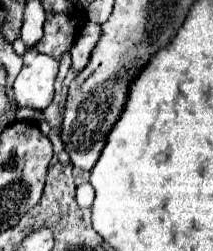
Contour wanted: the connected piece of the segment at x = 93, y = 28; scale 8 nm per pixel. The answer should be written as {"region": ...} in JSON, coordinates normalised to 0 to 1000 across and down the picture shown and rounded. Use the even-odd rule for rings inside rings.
{"region":[[[408,92],[390,108],[390,124],[362,139],[352,155],[352,179],[333,195],[333,235],[343,235],[343,291],[380,291],[418,243],[418,219],[427,203],[446,195],[455,163],[474,147],[474,108],[455,92]]]}

